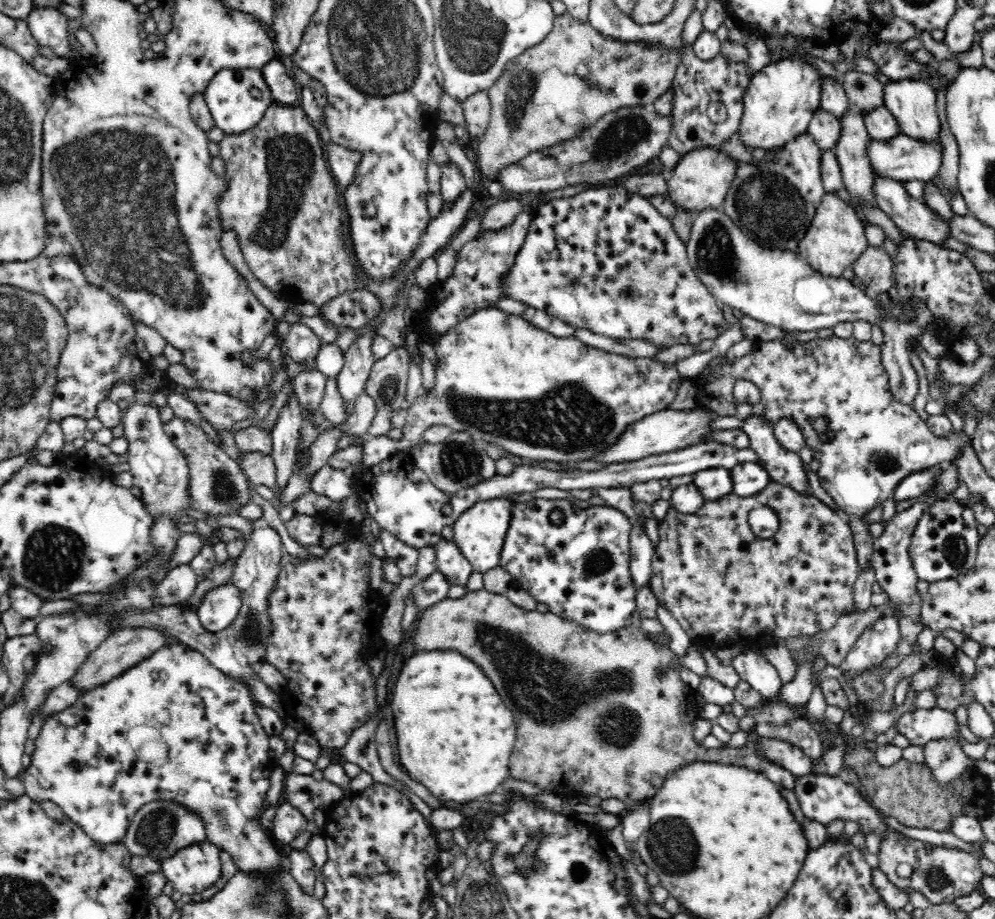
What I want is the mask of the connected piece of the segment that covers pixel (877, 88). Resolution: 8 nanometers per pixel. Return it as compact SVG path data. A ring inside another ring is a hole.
M847 71L842 83L850 106L861 113L870 113L883 106L884 85L873 75Z

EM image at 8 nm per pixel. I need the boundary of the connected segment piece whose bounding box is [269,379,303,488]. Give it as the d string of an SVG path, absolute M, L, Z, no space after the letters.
M291 379L291 391L286 403L280 408L277 421L271 432L271 451L276 467L277 487L284 487L292 476L296 462L295 448L298 442L299 430L303 421L302 405L294 391L294 379Z

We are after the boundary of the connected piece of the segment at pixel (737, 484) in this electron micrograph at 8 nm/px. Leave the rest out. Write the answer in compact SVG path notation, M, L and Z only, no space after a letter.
M744 462L729 469L732 490L738 496L747 497L760 492L771 481L770 475L760 464Z

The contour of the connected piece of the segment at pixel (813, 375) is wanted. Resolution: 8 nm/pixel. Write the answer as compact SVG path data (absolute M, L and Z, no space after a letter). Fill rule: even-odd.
M832 336L823 339L816 337L808 342L788 345L782 337L773 341L757 342L750 354L738 358L732 366L723 360L723 356L714 358L708 365L714 378L710 382L695 382L699 406L710 407L722 417L738 417L740 420L750 415L764 415L770 421L770 425L776 423L777 418L782 415L796 421L805 438L805 444L811 448L813 458L820 463L817 475L821 487L832 498L834 508L847 519L852 530L859 575L865 574L865 571L871 568L874 553L875 540L871 536L869 522L866 519L868 514L874 507L882 505L888 496L894 495L896 486L904 477L919 470L946 465L964 445L970 445L970 441L964 436L958 437L952 432L946 438L934 436L928 423L920 419L912 405L902 404L893 397L889 391L886 371L881 363L879 346L871 340L861 342L853 336L846 340ZM739 378L752 382L758 388L758 402L738 402L732 388ZM816 416L829 418L830 429L824 435L818 435L810 425L810 421Z

